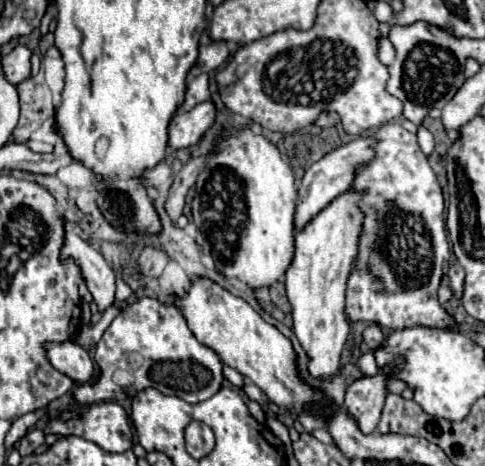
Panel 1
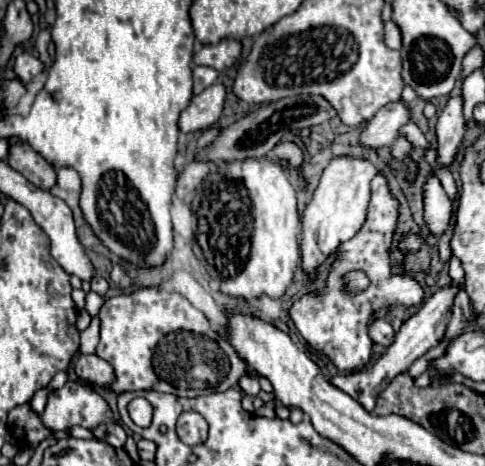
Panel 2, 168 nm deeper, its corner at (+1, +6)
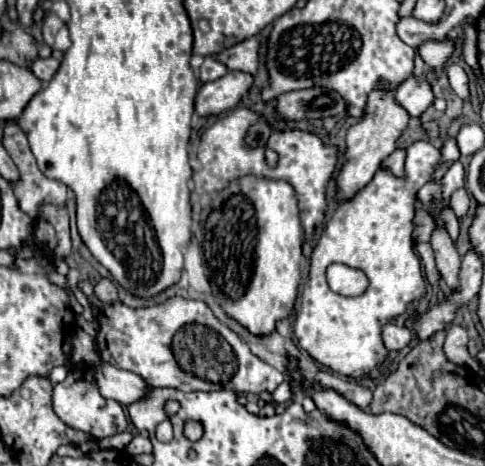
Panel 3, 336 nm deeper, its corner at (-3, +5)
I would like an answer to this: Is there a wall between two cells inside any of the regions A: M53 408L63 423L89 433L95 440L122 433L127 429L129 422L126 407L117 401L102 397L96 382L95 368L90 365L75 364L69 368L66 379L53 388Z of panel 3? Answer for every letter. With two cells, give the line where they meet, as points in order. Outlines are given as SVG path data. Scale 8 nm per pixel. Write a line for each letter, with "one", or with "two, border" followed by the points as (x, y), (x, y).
A: one

